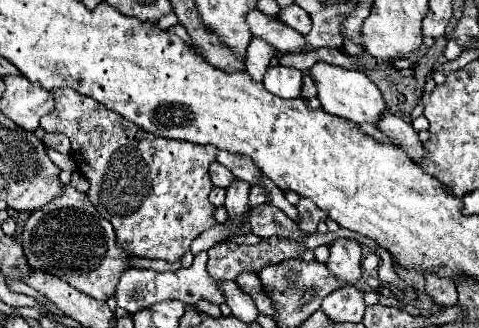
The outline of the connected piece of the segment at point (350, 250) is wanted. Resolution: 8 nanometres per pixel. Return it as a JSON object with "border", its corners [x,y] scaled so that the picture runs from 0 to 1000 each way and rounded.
{"border":[[[704,729],[687,747],[691,784],[683,796],[683,820],[691,826],[695,845],[716,857],[720,869],[745,869],[754,857],[754,747],[737,729]]]}

